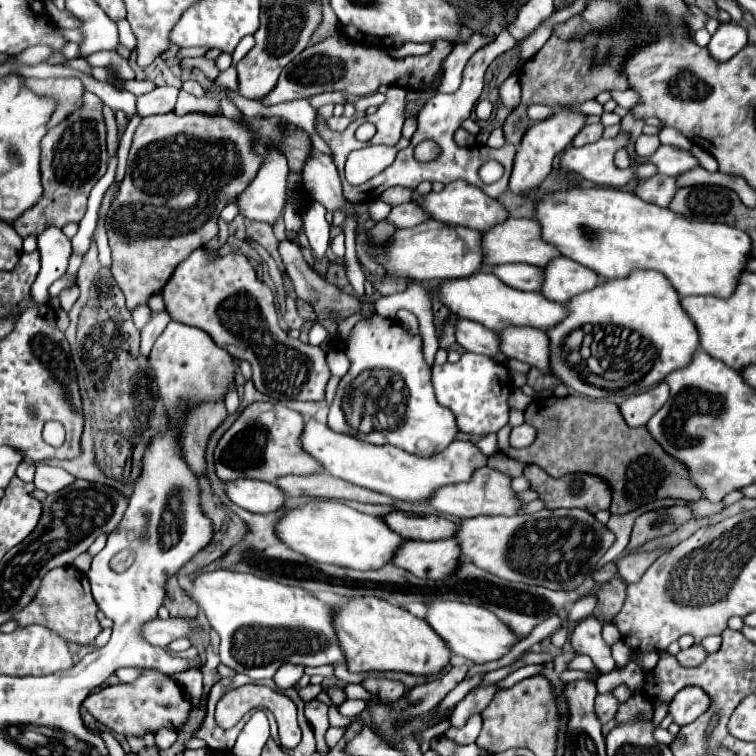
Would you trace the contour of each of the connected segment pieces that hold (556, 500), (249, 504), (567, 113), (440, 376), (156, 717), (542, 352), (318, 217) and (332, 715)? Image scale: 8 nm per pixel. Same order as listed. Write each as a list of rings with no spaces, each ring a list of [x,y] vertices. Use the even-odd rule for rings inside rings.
[[[525,466],[523,476],[529,488],[539,494],[545,508],[583,508],[591,514],[599,510],[609,510],[611,490],[607,484],[595,476],[587,474],[567,474],[559,480],[547,476],[539,466]]]
[[[251,478],[225,482],[227,498],[249,512],[275,512],[285,504],[285,494],[277,486]]]
[[[559,106],[553,110],[553,114],[549,118],[529,126],[521,144],[517,146],[515,164],[513,164],[513,172],[509,178],[509,188],[515,194],[523,194],[525,190],[539,186],[545,180],[545,176],[551,172],[553,158],[571,144],[571,140],[585,126],[585,120],[587,120],[587,116],[583,112],[577,112],[573,106]]]
[[[463,354],[457,364],[447,362],[443,366],[433,366],[431,382],[437,402],[453,412],[459,432],[467,432],[471,436],[487,436],[491,432],[499,432],[507,424],[507,396],[513,390],[511,376],[509,370],[503,364],[497,364],[493,358]]]
[[[143,668],[133,684],[115,684],[91,692],[85,698],[83,706],[109,730],[137,738],[155,734],[161,728],[179,730],[187,724],[191,712],[191,702],[185,698],[183,690],[157,668]]]
[[[503,328],[497,332],[499,350],[507,358],[517,358],[547,372],[547,334],[539,328]]]
[[[309,202],[305,206],[305,210],[301,212],[303,230],[305,230],[309,244],[317,258],[321,258],[325,254],[325,250],[329,248],[329,224],[325,220],[325,212],[327,210],[319,202]]]
[[[335,704],[329,706],[329,724],[331,724],[331,726],[347,726],[347,724],[351,724],[351,722],[355,722],[355,720],[357,720],[357,718],[347,718],[347,716],[343,716]]]

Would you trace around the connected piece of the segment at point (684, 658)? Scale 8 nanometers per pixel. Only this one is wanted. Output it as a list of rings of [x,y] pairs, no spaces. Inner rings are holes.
[[[695,644],[687,650],[679,650],[679,654],[677,654],[677,660],[681,666],[699,666],[705,658],[707,658],[707,652],[699,644]]]

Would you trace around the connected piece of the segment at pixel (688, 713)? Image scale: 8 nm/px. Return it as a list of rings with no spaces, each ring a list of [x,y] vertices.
[[[687,686],[681,692],[677,692],[669,702],[669,716],[673,718],[675,724],[685,726],[697,720],[709,706],[711,706],[711,700],[703,688]]]

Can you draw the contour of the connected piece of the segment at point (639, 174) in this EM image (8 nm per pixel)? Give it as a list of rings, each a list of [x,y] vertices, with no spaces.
[[[619,134],[617,138],[611,138],[611,140],[601,138],[601,140],[593,142],[593,144],[581,146],[581,148],[569,146],[569,148],[563,152],[561,160],[559,160],[559,168],[565,170],[565,172],[569,172],[569,174],[581,176],[583,180],[593,182],[593,184],[597,184],[597,186],[613,186],[613,188],[619,188],[619,186],[623,186],[623,184],[629,182],[629,180],[641,180],[641,178],[653,176],[653,174],[655,174],[655,166],[651,166],[651,164],[635,164],[635,166],[631,166],[631,168],[627,168],[627,170],[615,168],[615,164],[613,164],[613,154],[615,154],[619,148],[623,148],[625,144],[627,144],[627,134]]]

